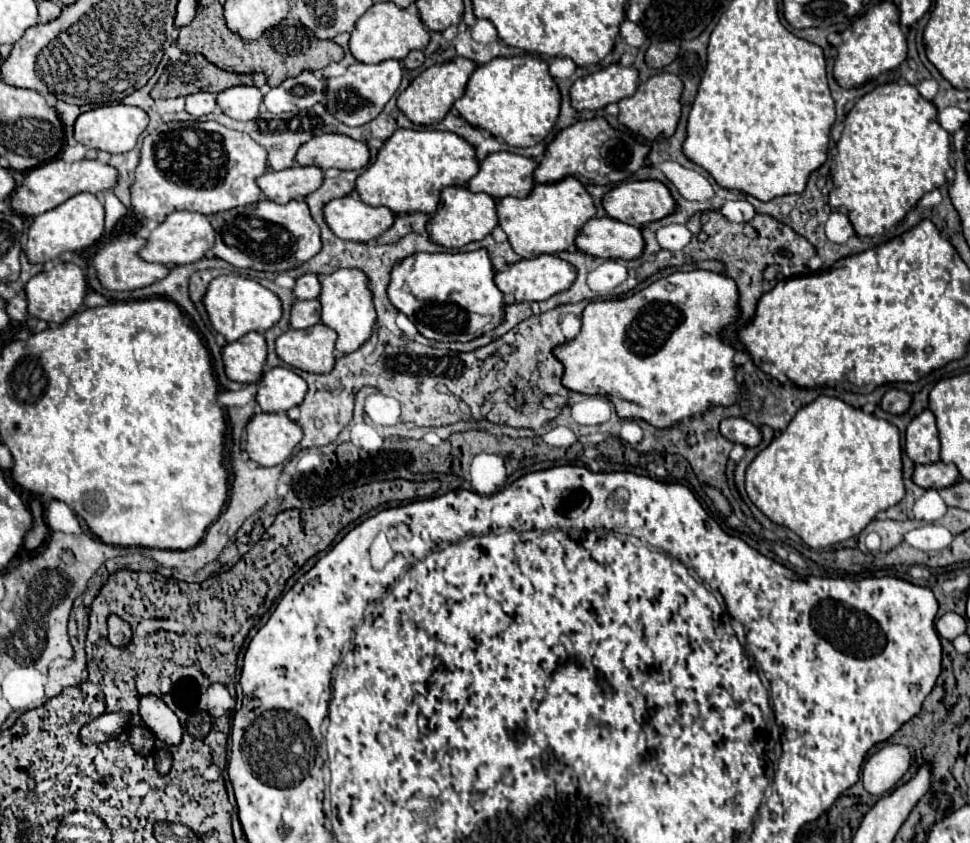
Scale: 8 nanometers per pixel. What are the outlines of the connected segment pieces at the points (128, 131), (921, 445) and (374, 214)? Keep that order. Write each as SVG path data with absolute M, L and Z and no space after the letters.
M104 105L98 109L92 109L88 113L82 113L74 125L74 137L88 149L100 149L108 153L126 153L136 147L138 137L144 133L148 127L148 115L140 107L130 107L130 105Z
M930 409L914 417L906 429L906 453L914 463L940 461L940 439L936 417Z
M346 195L326 205L324 217L340 239L366 243L388 231L396 215L388 207L372 207L356 195Z

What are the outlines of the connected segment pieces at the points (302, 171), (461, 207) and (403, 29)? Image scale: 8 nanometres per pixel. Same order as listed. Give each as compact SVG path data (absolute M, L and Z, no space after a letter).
M290 167L284 171L268 171L258 179L262 193L276 201L288 203L292 199L306 199L324 181L324 171L320 167Z
M446 187L438 211L428 221L430 239L444 247L464 247L466 243L480 241L498 227L496 201L486 193L472 193L466 187Z
M374 3L360 19L350 37L350 53L360 63L382 63L388 59L402 61L410 51L424 49L430 43L430 33L418 15L396 7L394 3Z

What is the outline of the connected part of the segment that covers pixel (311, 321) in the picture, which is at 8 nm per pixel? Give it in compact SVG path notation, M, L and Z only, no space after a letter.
M296 301L290 313L290 325L294 329L308 329L320 323L320 301Z

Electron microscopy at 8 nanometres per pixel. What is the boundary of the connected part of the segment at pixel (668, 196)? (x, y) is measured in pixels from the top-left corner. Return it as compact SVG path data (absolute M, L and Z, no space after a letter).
M632 181L606 193L604 209L618 221L642 227L672 215L676 201L670 189L660 181Z

